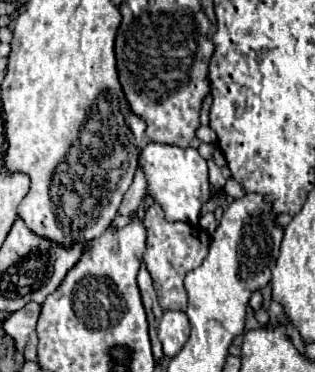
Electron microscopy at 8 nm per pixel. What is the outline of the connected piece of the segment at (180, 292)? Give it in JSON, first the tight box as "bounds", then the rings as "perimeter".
{"bounds":[144,203,210,311],"perimeter":[[[154,203],[146,209],[144,227],[148,233],[144,263],[152,275],[154,289],[158,295],[158,303],[160,303],[162,311],[170,311],[170,309],[184,311],[186,309],[186,291],[184,291],[182,281],[184,281],[188,271],[200,267],[200,263],[204,261],[208,247],[210,247],[210,235],[204,229],[194,227],[194,225],[168,223],[162,207],[158,203]]]}

